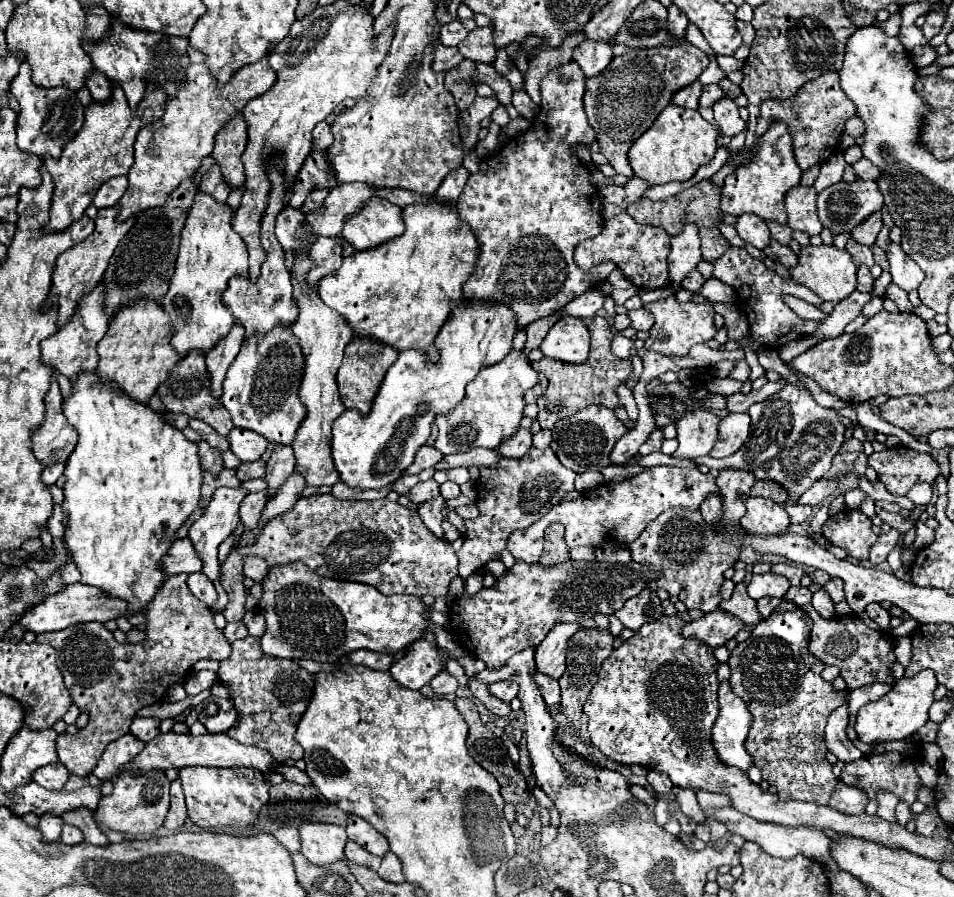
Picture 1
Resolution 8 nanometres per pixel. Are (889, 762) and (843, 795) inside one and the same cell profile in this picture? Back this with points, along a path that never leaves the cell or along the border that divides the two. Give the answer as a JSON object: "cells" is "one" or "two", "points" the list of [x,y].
{"cells":"two","points":[[839,782],[845,783],[849,786],[859,787],[861,790],[865,791],[865,794],[868,794],[869,801],[866,805],[865,812]]}

